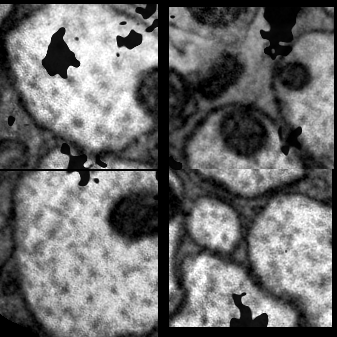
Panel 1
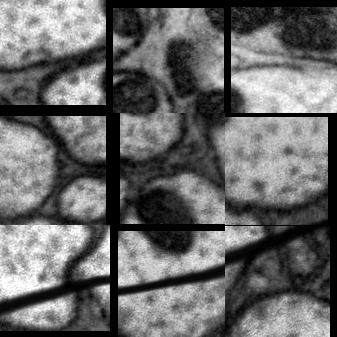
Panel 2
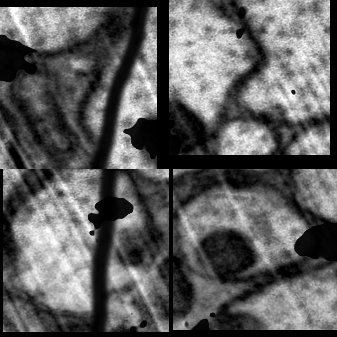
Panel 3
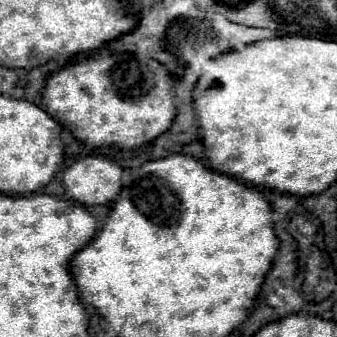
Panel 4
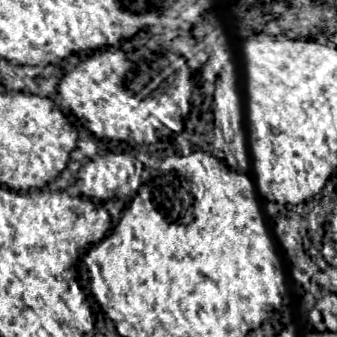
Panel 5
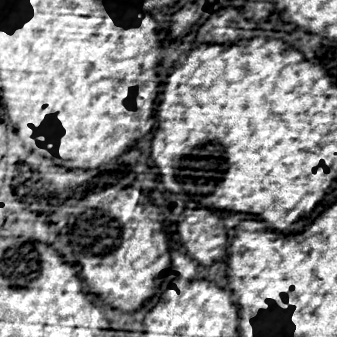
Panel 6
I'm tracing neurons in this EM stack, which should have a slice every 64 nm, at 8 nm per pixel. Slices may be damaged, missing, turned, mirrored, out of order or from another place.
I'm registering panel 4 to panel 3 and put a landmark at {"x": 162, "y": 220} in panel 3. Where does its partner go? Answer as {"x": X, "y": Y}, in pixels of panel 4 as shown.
{"x": 184, "y": 118}

